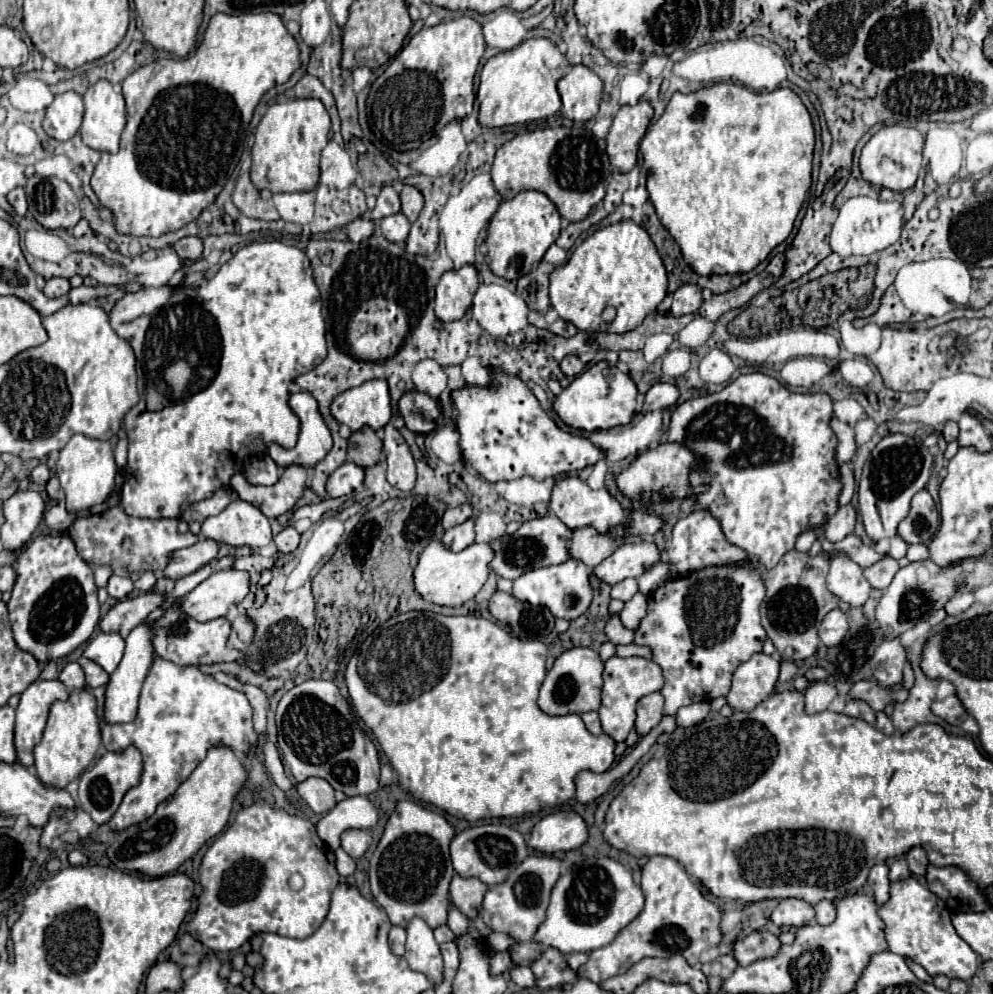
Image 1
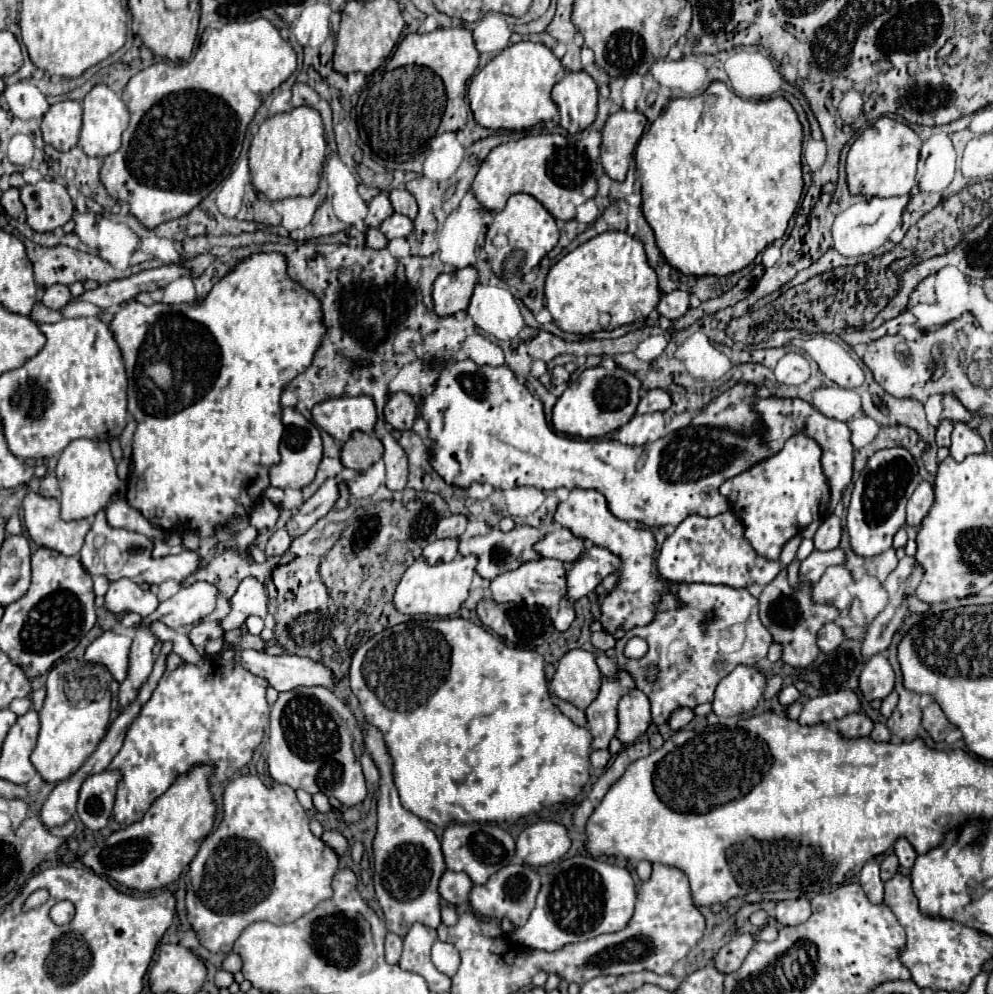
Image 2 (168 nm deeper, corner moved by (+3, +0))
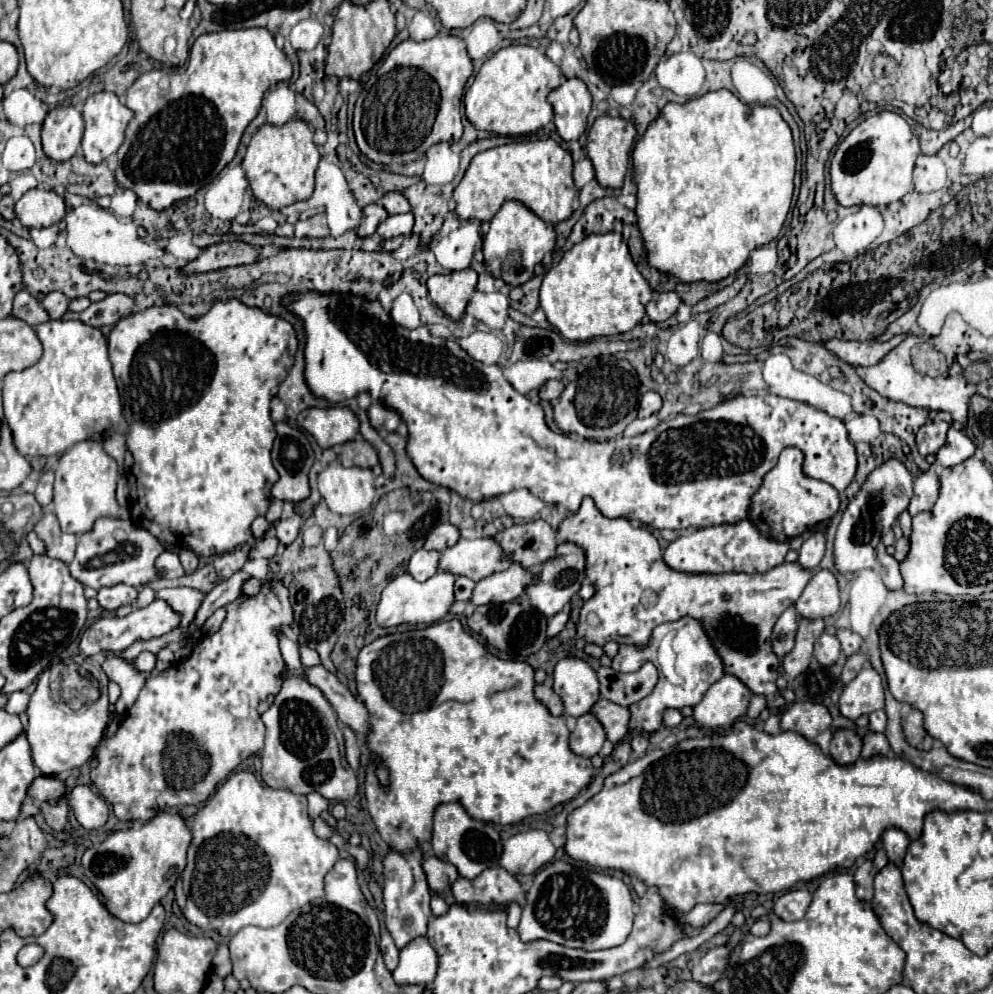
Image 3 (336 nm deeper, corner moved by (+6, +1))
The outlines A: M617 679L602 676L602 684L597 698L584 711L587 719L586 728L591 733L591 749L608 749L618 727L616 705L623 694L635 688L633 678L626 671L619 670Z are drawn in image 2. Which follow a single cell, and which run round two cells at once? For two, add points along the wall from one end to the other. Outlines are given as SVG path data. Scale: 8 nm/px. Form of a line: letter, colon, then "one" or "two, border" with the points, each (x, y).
A: one

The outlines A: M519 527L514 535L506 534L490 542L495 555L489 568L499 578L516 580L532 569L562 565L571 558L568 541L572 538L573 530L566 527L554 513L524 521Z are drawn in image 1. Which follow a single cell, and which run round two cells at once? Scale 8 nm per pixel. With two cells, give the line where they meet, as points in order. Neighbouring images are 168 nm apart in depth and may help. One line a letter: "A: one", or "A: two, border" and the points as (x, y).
A: one

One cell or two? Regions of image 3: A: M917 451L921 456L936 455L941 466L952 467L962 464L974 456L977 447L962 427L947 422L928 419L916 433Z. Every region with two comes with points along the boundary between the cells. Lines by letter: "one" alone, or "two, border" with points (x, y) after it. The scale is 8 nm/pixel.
A: two, border (950, 425), (943, 445), (935, 454)

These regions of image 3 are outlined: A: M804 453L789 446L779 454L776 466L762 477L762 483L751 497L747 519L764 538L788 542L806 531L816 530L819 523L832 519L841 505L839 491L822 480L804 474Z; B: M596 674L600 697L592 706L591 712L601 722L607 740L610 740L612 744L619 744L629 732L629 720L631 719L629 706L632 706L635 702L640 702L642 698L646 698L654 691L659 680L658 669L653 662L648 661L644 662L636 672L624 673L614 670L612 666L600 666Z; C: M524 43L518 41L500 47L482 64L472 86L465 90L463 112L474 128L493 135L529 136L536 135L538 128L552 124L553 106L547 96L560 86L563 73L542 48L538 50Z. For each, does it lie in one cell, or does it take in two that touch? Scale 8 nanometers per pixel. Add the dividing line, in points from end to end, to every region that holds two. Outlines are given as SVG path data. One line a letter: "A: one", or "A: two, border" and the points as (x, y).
A: one
B: two, border (600, 697), (614, 702), (628, 707)
C: one

